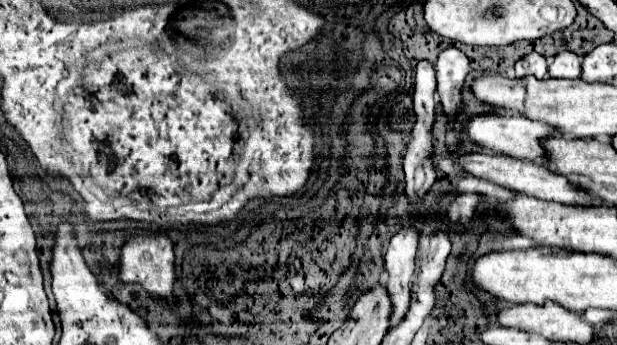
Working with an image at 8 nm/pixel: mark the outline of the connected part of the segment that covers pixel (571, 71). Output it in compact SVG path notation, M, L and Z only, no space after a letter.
M560 51L550 67L548 67L550 77L568 77L568 79L578 79L582 73L582 57L572 53L572 51Z

